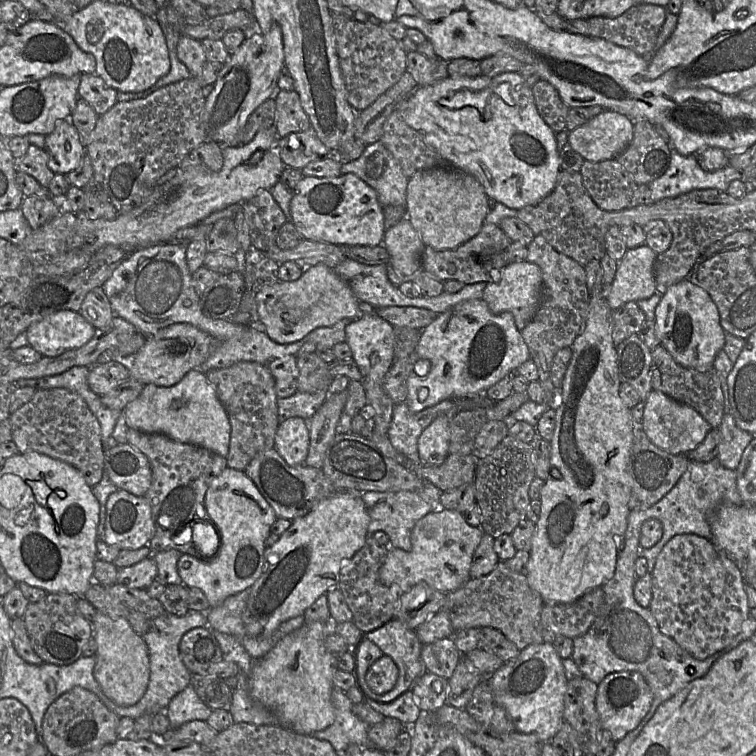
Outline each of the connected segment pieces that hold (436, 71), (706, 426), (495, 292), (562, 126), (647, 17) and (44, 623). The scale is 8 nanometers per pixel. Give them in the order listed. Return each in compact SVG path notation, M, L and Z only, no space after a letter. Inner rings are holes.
M418 52L406 55L407 71L419 87L428 86L449 77L448 62L440 58L428 59Z
M653 389L644 402L641 427L650 441L671 454L688 454L703 442L711 430L710 424L691 406Z
M528 260L511 262L499 273L496 281L486 284L483 291L483 299L491 312L500 314L510 312L514 316L518 330L522 331L532 320L542 299L543 279L538 265Z
M539 79L532 86L535 105L544 122L555 132L567 131L566 120L569 107L548 81Z
M639 4L616 18L588 18L589 36L601 38L638 55L652 57L658 35L666 19L667 8Z
M47 593L38 602L27 605L23 620L31 645L44 663L59 666L74 663L82 656L85 645L93 637L92 623L78 610L78 599L72 594Z

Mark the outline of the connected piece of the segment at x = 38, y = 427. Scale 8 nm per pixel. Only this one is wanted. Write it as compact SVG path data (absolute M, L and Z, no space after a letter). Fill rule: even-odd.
M37 389L33 398L9 417L19 453L38 452L75 467L92 488L104 474L101 428L85 400L65 389Z

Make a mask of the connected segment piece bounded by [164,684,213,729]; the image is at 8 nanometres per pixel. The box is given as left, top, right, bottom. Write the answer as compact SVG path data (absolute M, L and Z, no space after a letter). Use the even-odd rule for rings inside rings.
M190 684L171 699L164 713L170 721L171 728L176 729L192 720L206 721L212 711Z

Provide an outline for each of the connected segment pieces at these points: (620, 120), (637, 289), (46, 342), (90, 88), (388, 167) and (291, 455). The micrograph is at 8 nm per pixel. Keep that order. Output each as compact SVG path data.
M604 111L585 125L568 132L568 144L585 160L601 162L618 157L633 138L633 122L613 111Z
M644 244L628 249L618 262L615 278L606 287L606 299L612 310L629 301L651 297L656 292L654 266L657 253Z
M73 310L52 313L25 331L29 346L48 357L82 347L93 338L95 332L95 327L80 312Z
M95 73L80 75L78 96L87 101L99 116L118 102L117 92Z
M380 140L367 145L355 161L342 163L341 173L355 175L366 182L376 191L383 206L406 209L408 178Z
M291 417L280 422L275 436L275 449L288 465L305 464L309 442L309 421Z

